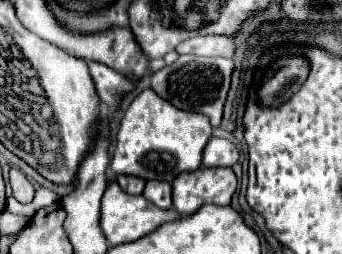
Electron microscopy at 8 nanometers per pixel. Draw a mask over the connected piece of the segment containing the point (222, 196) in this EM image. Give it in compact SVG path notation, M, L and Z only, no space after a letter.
M201 167L199 171L183 173L173 179L173 207L181 215L193 215L199 207L213 203L213 205L229 205L233 193L237 191L237 177L229 167Z

